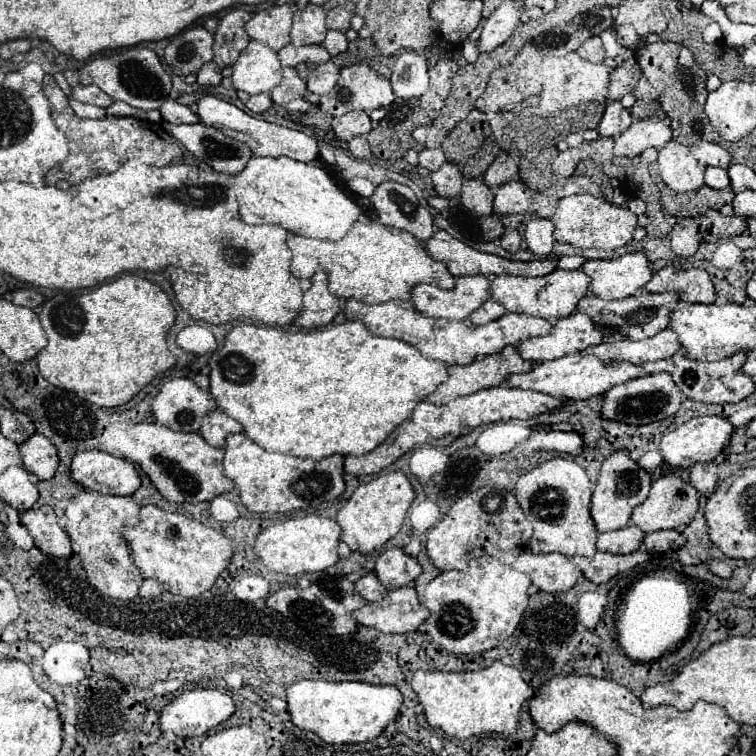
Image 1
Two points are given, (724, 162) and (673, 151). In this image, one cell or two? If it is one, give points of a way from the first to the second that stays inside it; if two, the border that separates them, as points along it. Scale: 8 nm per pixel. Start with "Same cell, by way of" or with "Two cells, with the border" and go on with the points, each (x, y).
Two cells, with the border (690, 146), (692, 156), (694, 156), (694, 158), (696, 158), (698, 162), (701, 162), (702, 164), (704, 164), (704, 166), (707, 167)

